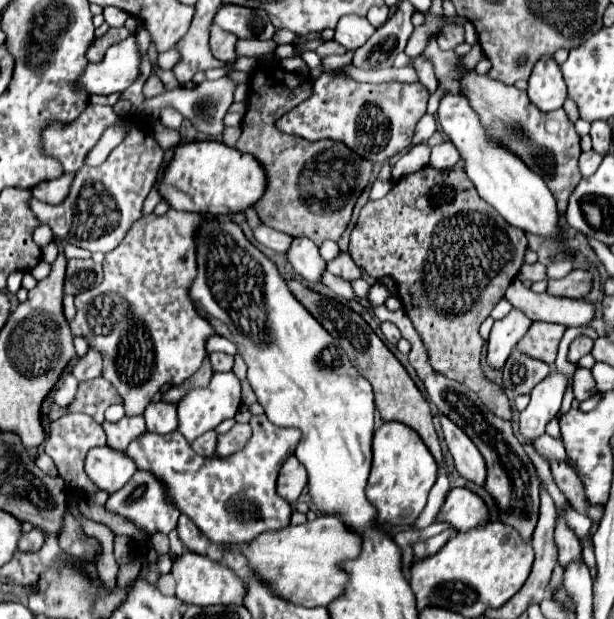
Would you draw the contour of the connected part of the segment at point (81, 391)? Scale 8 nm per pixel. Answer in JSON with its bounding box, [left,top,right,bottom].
[46,378,122,424]

